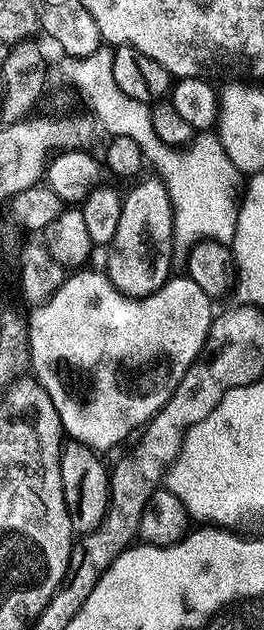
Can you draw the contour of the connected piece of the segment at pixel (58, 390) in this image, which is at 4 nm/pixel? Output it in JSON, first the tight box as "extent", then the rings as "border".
{"extent":[30,270,212,450],"border":[[[74,270],[67,275],[64,283],[58,287],[56,294],[49,300],[39,303],[32,316],[32,355],[30,357],[30,368],[33,375],[48,390],[48,398],[52,398],[52,406],[56,406],[56,414],[60,414],[62,431],[69,439],[78,440],[95,450],[102,448],[114,448],[121,440],[126,440],[130,435],[133,437],[143,426],[149,424],[150,419],[168,402],[168,398],[180,386],[180,378],[184,378],[187,370],[194,367],[195,360],[202,354],[202,347],[208,338],[212,311],[210,304],[212,297],[204,294],[196,282],[190,280],[189,275],[175,275],[166,281],[160,290],[156,290],[150,296],[123,296],[122,292],[116,290],[110,279],[106,277],[105,271],[86,272],[87,270]]]}

